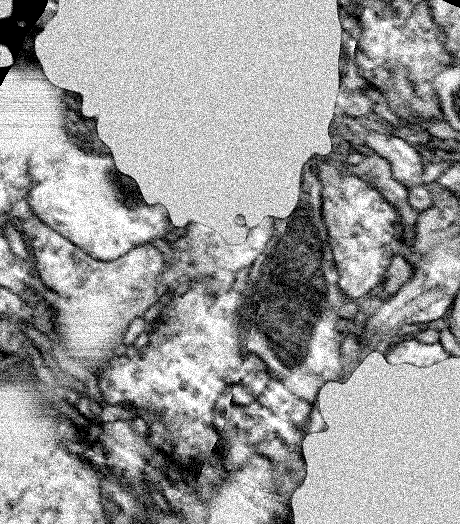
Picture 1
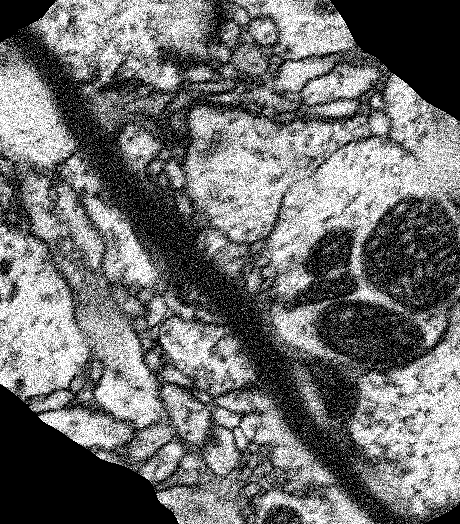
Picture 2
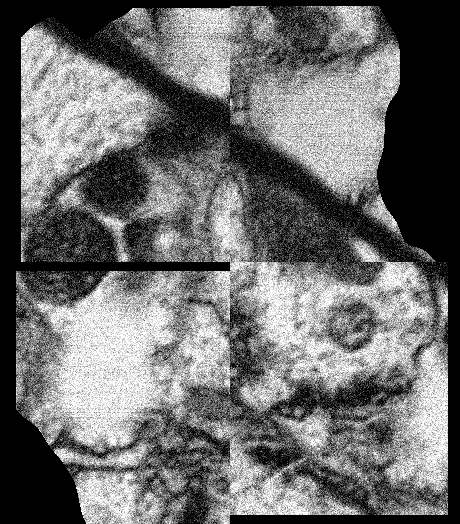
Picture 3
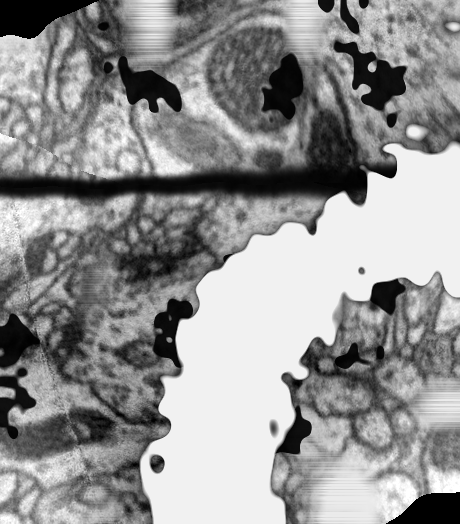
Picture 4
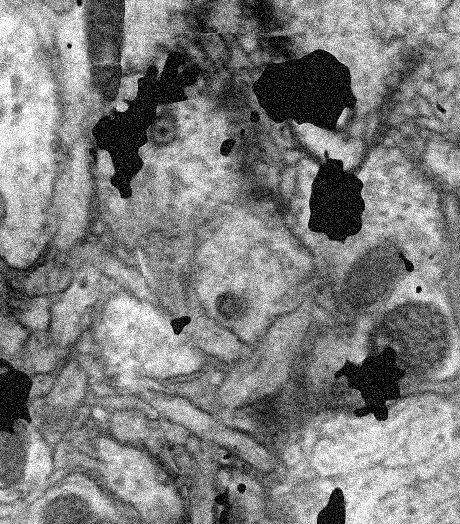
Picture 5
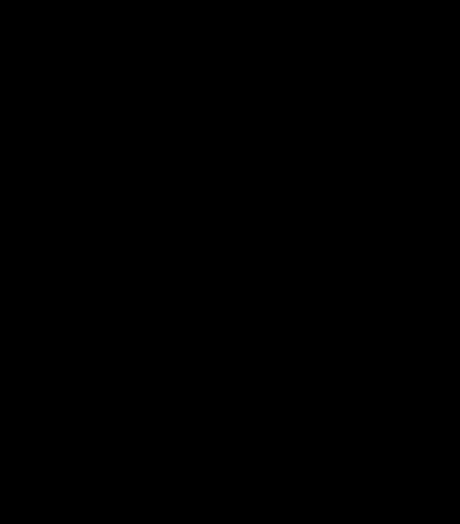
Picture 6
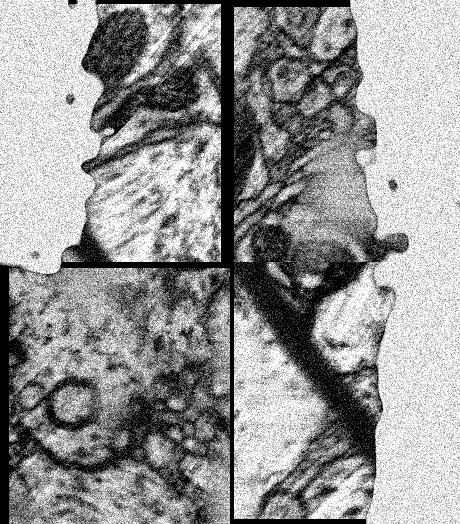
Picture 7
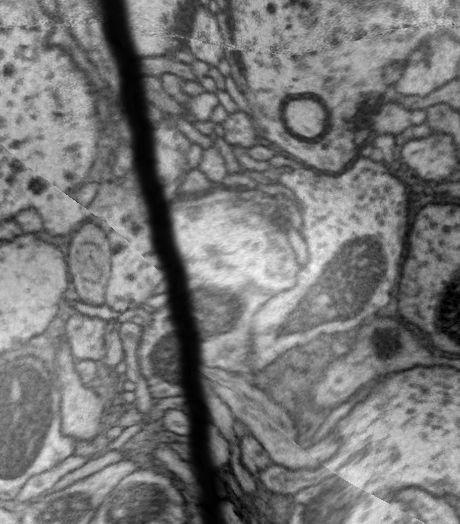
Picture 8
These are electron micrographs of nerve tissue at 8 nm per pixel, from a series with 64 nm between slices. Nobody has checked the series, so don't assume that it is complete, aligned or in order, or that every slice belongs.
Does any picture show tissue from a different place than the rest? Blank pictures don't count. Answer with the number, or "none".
none

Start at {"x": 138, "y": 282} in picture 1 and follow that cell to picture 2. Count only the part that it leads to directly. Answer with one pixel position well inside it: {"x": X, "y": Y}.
{"x": 242, "y": 169}

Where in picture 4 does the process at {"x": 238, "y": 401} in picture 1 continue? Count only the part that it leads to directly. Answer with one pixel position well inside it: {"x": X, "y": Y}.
{"x": 142, "y": 353}

